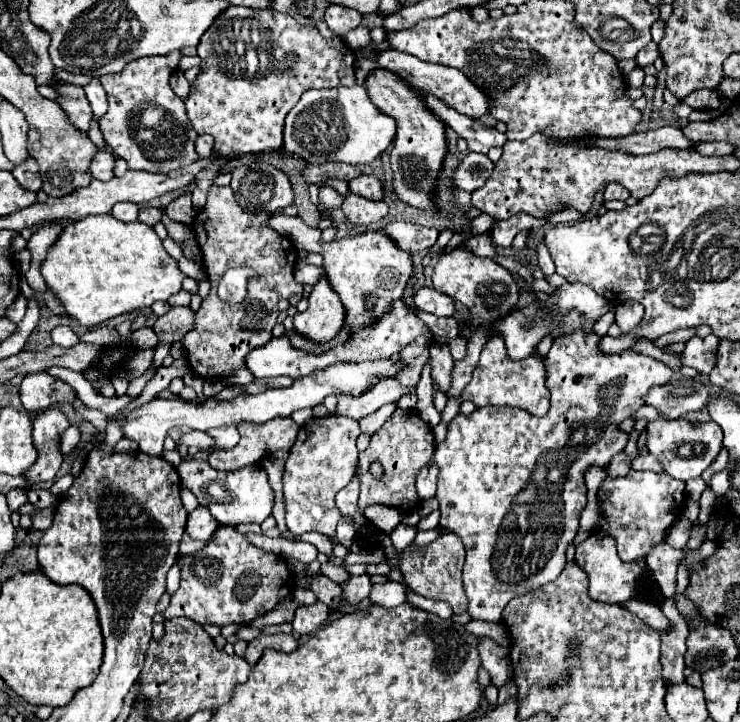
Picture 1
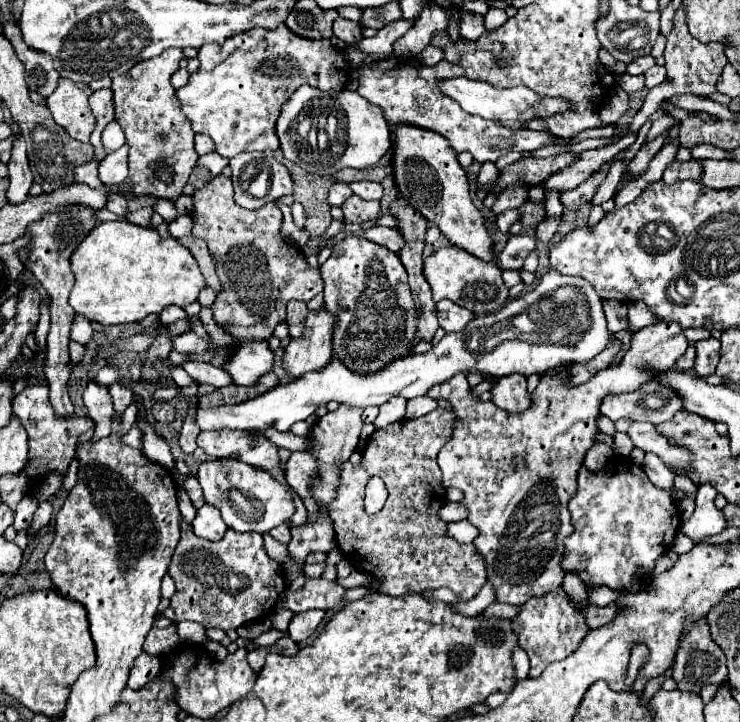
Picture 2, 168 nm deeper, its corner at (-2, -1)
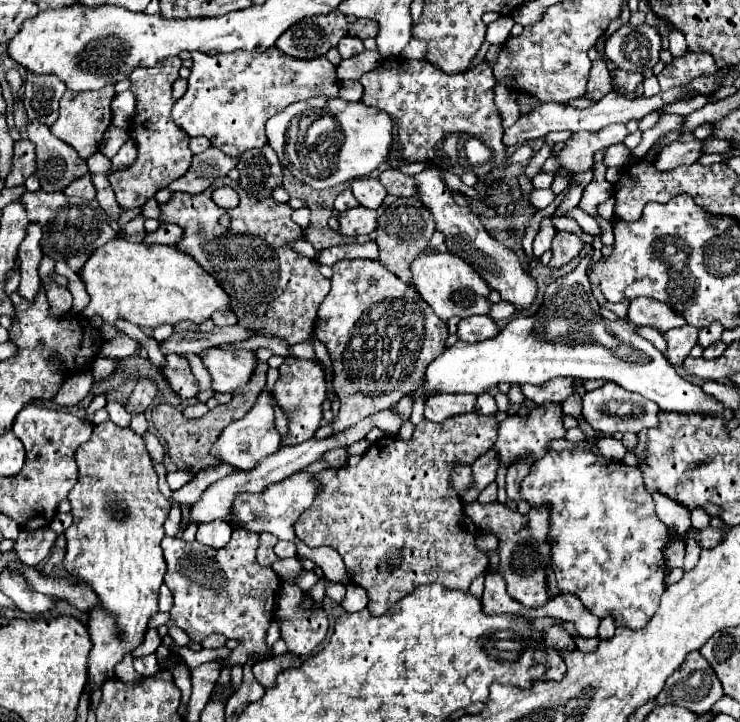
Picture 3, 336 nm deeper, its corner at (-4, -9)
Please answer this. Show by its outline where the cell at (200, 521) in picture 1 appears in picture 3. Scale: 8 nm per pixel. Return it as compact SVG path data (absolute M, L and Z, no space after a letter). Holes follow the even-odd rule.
M214 520L198 526L196 540L210 548L224 548L230 542L230 534L232 534L232 526L226 520Z

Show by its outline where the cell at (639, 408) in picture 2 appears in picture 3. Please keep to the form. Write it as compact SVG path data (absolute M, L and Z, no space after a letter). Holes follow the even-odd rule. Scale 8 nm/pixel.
M606 382L604 386L582 394L582 418L596 430L610 436L614 432L634 432L638 434L642 428L658 426L658 406L642 398L640 394L622 390L622 386L614 386L614 382Z

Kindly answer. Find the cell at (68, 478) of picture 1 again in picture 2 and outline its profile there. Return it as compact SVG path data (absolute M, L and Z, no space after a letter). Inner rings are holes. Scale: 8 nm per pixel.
M44 500L44 502L40 502L38 510L34 512L34 520L30 524L30 536L34 536L42 526L46 526L50 522L50 518L52 518L52 506L48 500Z

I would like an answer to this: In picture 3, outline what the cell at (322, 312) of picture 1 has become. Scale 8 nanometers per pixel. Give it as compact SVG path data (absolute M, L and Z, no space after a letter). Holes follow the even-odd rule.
M288 356L284 364L278 368L280 378L274 384L274 400L284 410L288 418L288 434L282 438L282 444L294 446L304 440L310 440L322 422L322 402L326 400L326 384L324 384L324 370L318 362L302 360Z

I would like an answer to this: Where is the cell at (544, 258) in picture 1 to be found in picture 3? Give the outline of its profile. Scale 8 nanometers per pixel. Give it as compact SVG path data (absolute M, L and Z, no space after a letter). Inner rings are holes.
M580 184L570 186L568 192L566 192L566 196L564 196L564 200L558 206L558 214L556 216L560 216L560 212L566 212L566 210L572 210L574 206L578 206L578 202L582 198L582 192L584 192L584 186L580 186Z

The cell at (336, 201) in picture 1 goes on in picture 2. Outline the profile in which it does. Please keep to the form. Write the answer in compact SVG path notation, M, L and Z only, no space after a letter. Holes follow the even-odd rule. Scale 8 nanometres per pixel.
M332 184L328 192L328 202L330 206L340 206L350 196L352 196L352 190L348 184Z

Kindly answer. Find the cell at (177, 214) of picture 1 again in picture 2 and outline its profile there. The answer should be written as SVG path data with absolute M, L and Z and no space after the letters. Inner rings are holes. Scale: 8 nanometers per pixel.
M170 48L156 58L138 62L128 74L112 80L114 114L116 122L126 134L130 146L130 174L122 186L134 186L136 190L154 190L154 196L176 202L182 196L182 188L188 182L192 168L198 162L194 150L192 124L180 110L180 100L170 84L172 74L178 70L184 58L180 48Z

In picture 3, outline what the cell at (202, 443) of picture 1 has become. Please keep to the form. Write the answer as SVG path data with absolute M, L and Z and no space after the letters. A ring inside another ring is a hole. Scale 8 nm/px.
M264 386L254 408L244 418L236 420L224 428L224 432L212 446L212 454L240 470L252 470L262 458L274 454L278 448L280 448L280 434L274 426L274 408L272 408L272 400L270 400L270 390L268 390L268 386Z

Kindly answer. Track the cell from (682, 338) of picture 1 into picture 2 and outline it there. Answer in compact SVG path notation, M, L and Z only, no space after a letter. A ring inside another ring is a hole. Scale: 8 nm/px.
M688 328L688 330L684 330L684 336L688 338L690 344L694 344L698 340L710 338L710 330L706 330L706 328Z

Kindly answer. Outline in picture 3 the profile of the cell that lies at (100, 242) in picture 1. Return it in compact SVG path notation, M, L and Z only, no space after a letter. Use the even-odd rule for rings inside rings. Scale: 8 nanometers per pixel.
M116 236L88 258L80 276L90 294L90 304L82 314L86 318L100 316L108 324L124 318L142 328L156 328L160 324L176 326L182 320L200 326L216 310L230 310L228 294L218 282L194 258L174 246L132 244Z

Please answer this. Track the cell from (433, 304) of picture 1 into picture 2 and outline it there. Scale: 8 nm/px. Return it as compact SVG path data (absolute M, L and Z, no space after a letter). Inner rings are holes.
M448 300L436 302L436 316L438 316L440 328L444 328L446 332L460 332L474 318L472 312L464 310L462 306L456 306L454 302L448 302Z

